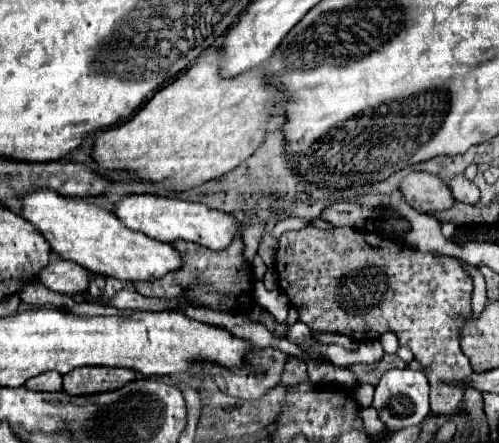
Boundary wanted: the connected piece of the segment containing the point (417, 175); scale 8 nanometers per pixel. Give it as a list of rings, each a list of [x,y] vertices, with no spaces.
[[[410,172],[400,182],[404,200],[418,212],[440,212],[452,206],[452,192],[444,180],[430,172]]]

